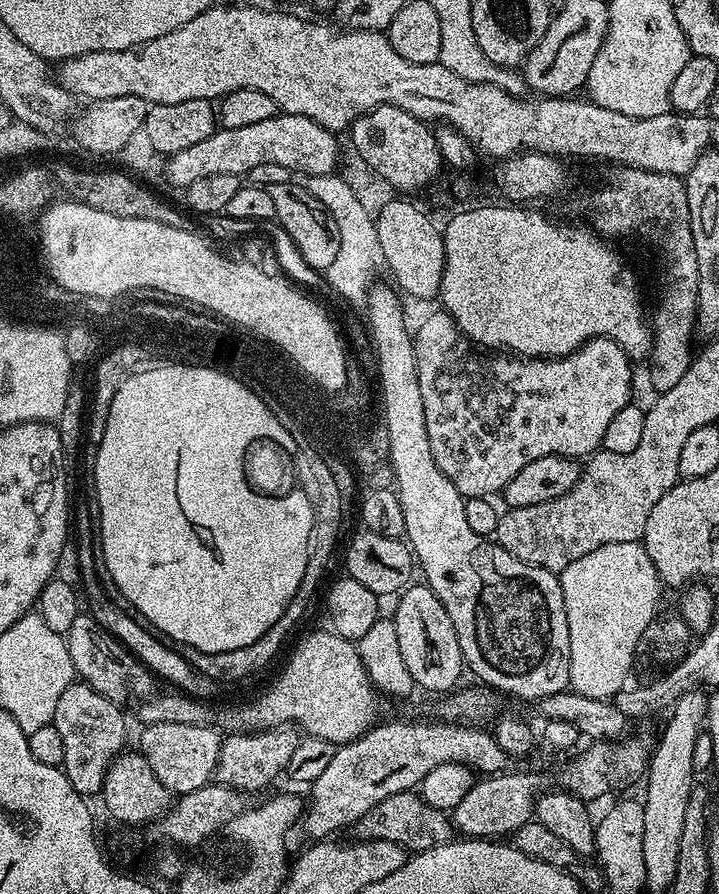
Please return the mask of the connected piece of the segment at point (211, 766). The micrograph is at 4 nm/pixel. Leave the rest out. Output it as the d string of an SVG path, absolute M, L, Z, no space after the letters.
M158 722L145 724L139 730L140 755L150 762L150 770L154 770L154 778L166 786L169 794L177 797L187 792L198 790L203 784L213 779L218 764L218 750L222 739L221 733L216 733L215 727L186 726L182 722Z

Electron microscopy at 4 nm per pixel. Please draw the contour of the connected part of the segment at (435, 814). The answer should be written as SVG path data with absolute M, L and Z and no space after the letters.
M409 790L390 794L390 798L382 798L354 825L361 841L366 840L395 840L409 853L425 852L439 844L446 844L453 839L454 829L449 813L430 806L415 791Z

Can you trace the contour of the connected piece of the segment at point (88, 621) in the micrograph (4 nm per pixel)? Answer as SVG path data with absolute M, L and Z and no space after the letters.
M82 614L74 618L66 639L70 650L70 662L77 677L83 683L89 684L98 694L121 706L132 703L135 705L137 702L153 699L157 691L155 690L156 684L158 685L157 677L153 676L148 667L137 660L136 655L128 651L115 636L109 634L105 628L101 628L91 614Z

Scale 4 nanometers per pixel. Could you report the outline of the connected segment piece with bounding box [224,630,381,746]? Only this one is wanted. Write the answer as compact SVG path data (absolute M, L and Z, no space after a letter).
M325 630L312 632L297 642L280 677L257 700L249 702L248 716L232 708L224 720L232 730L243 729L245 725L252 730L295 726L304 736L322 738L339 746L363 736L381 719L379 699L355 643Z

